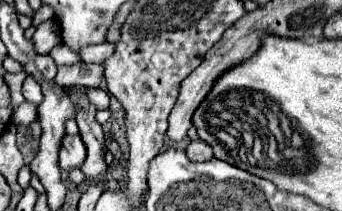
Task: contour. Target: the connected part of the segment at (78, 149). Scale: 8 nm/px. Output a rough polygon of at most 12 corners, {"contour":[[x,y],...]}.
{"contour":[[66,135],[60,167],[70,173],[80,169],[86,147],[80,135]]}

